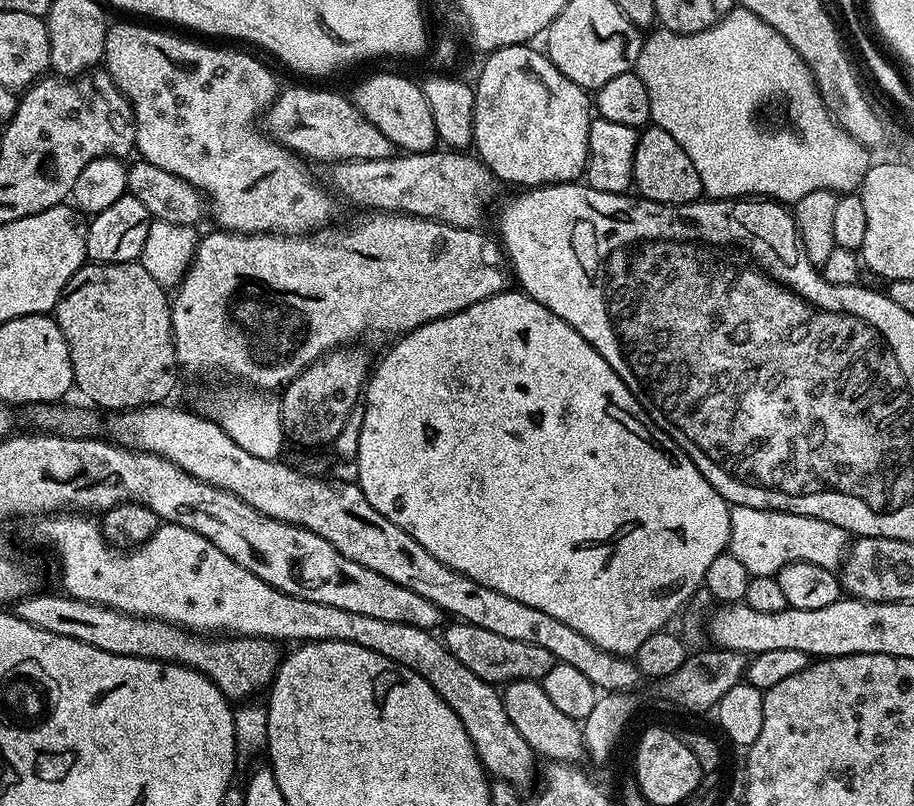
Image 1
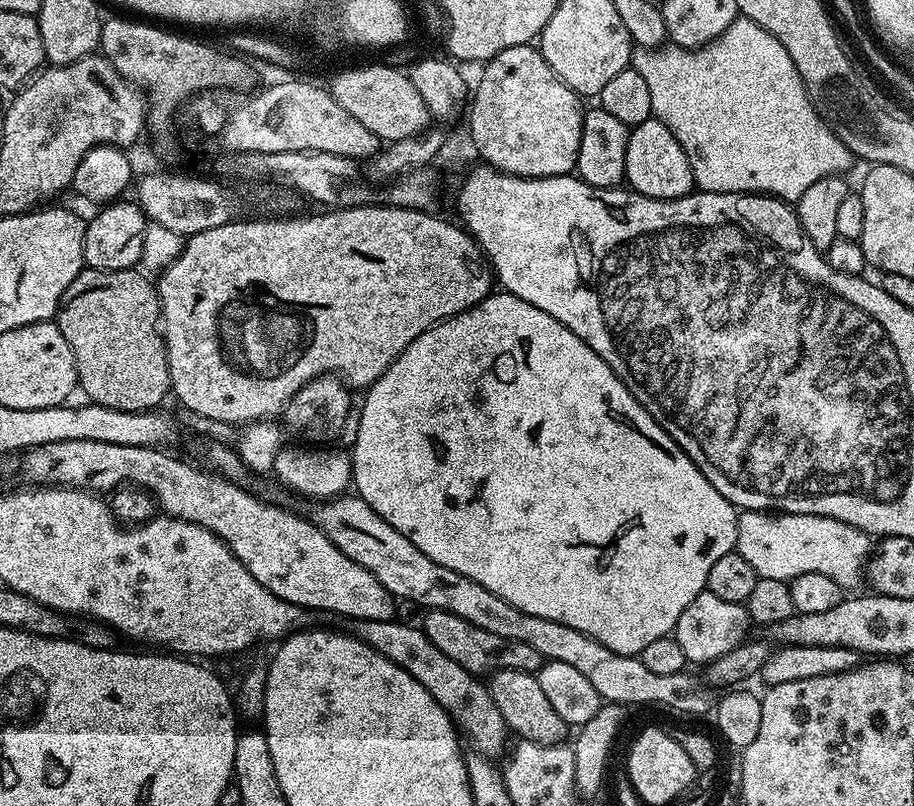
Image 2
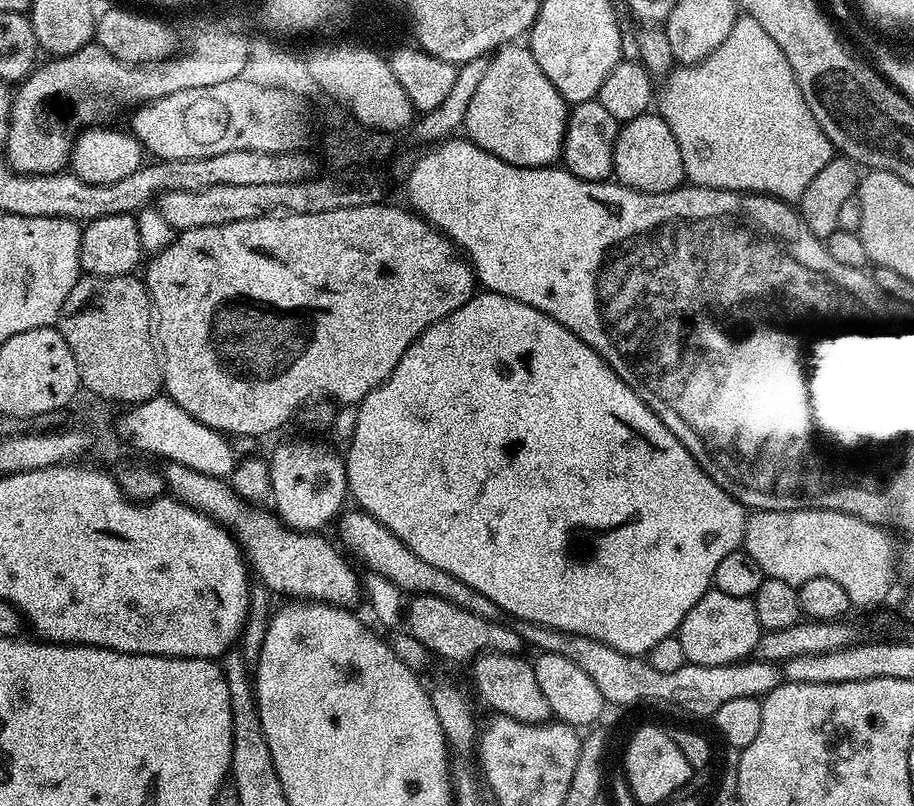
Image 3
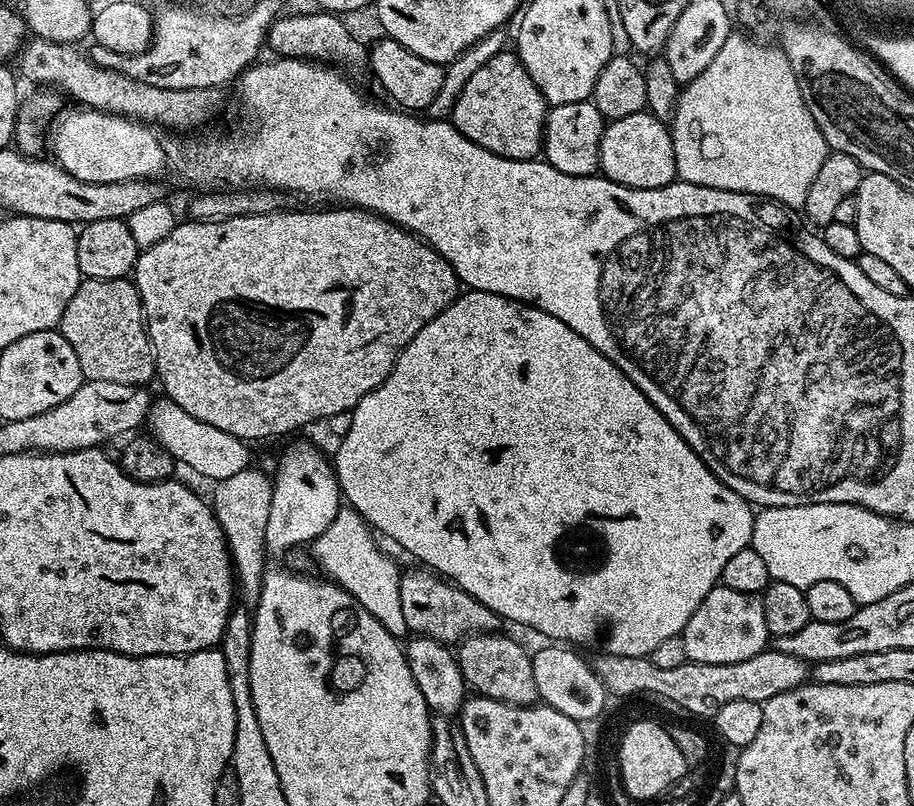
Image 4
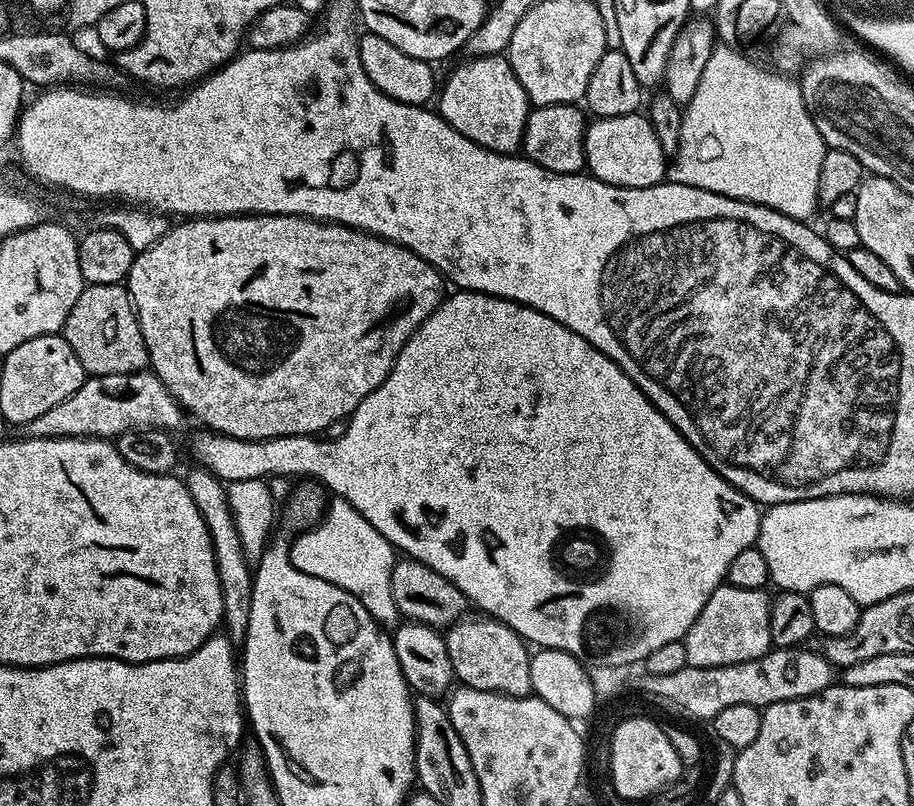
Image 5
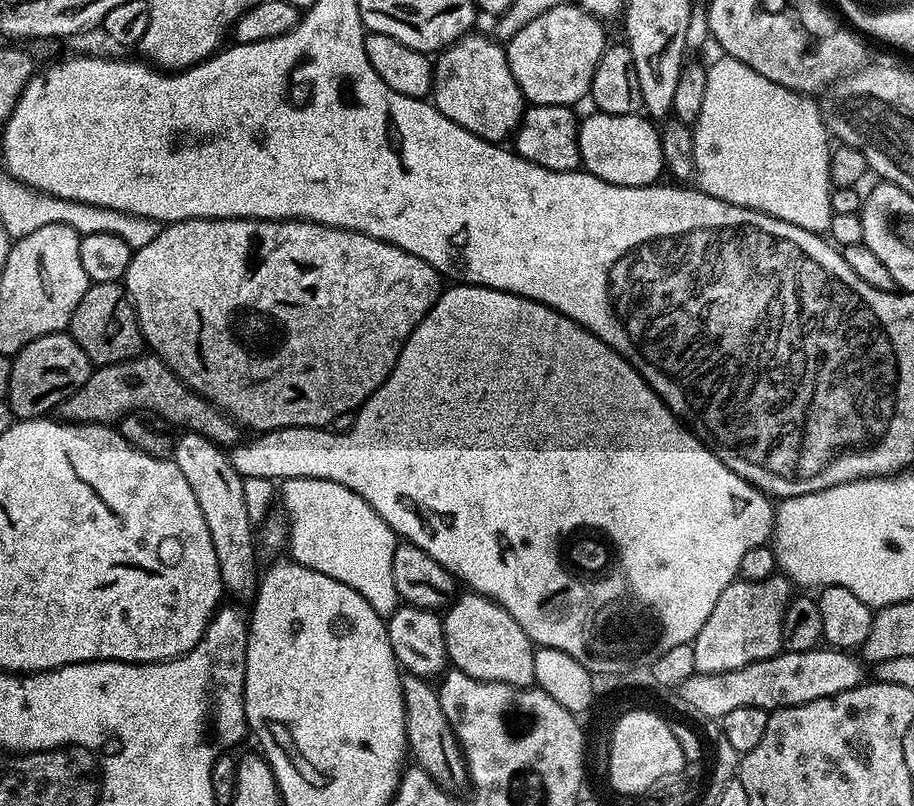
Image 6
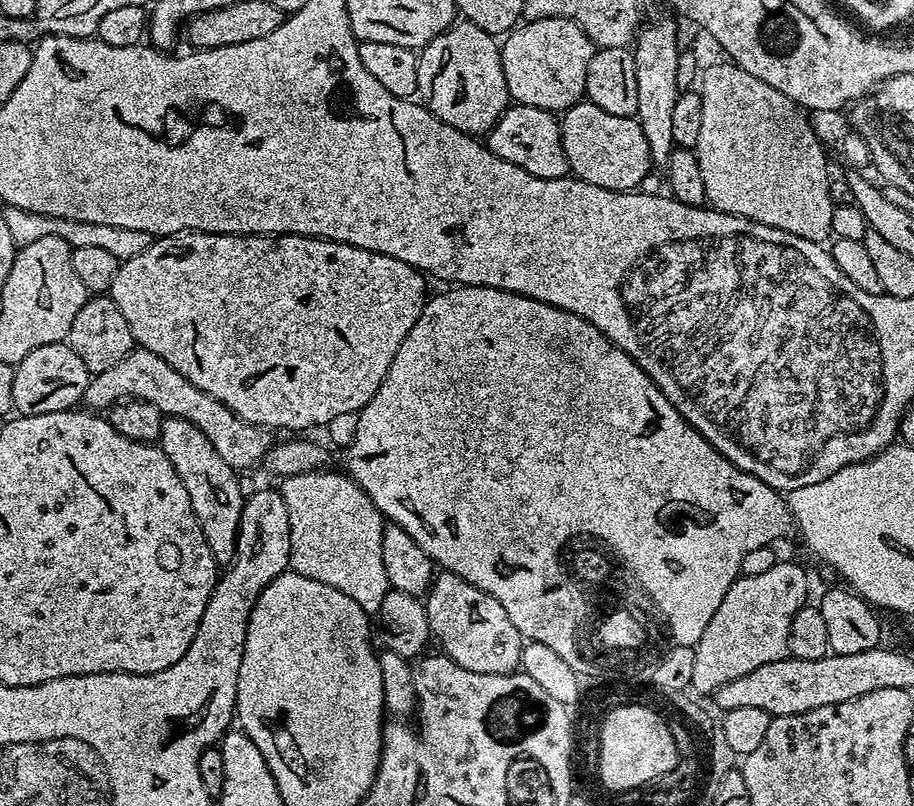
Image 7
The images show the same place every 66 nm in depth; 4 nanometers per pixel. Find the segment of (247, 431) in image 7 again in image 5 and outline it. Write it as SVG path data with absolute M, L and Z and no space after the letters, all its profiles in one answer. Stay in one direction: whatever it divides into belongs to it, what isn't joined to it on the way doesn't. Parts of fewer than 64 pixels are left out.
M151 370L130 374L106 374L88 376L84 385L70 398L62 398L58 406L38 414L26 425L27 435L38 438L62 438L63 436L95 436L115 438L135 428L162 428L173 430L186 419L180 403L173 398L170 390Z

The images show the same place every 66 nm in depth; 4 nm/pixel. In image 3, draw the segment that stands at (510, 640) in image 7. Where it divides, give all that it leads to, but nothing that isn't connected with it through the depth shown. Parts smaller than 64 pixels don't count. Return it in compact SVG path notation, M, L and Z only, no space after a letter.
M483 652L471 661L472 680L476 683L477 694L492 707L495 715L509 716L518 722L543 724L552 716L552 711L542 694L542 686L538 686L533 661L524 659L523 655Z

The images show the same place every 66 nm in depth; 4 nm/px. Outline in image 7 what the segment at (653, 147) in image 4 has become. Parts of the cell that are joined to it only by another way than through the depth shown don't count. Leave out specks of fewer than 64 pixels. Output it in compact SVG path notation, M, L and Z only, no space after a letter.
M581 102L573 104L563 113L560 120L560 133L562 134L562 148L566 150L568 170L575 179L585 180L594 186L602 186L606 190L631 192L643 185L640 183L647 178L648 171L653 171L650 146L646 146L646 134L642 134L642 126L633 117L606 114L606 110L598 106Z

